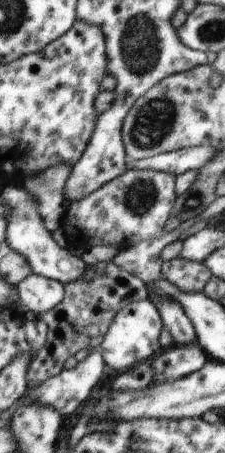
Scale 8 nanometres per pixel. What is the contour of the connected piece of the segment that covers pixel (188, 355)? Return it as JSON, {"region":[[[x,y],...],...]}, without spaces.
{"region":[[[173,344],[153,361],[153,380],[151,383],[173,383],[199,371],[209,360],[203,348],[195,345]]]}

